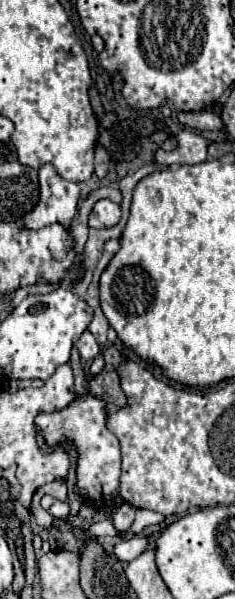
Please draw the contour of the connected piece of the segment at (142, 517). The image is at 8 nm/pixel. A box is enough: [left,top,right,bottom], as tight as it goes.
[123,510,165,536]

